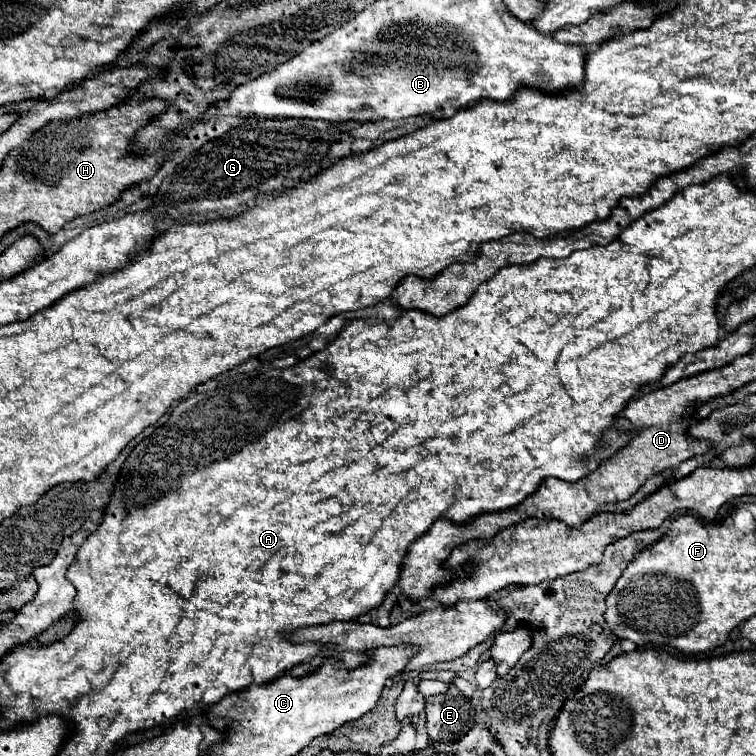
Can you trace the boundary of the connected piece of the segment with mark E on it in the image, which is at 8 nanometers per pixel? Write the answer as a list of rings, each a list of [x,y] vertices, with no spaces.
[[[455,685],[445,695],[427,697],[427,733],[429,743],[459,741],[475,725],[475,709]]]

